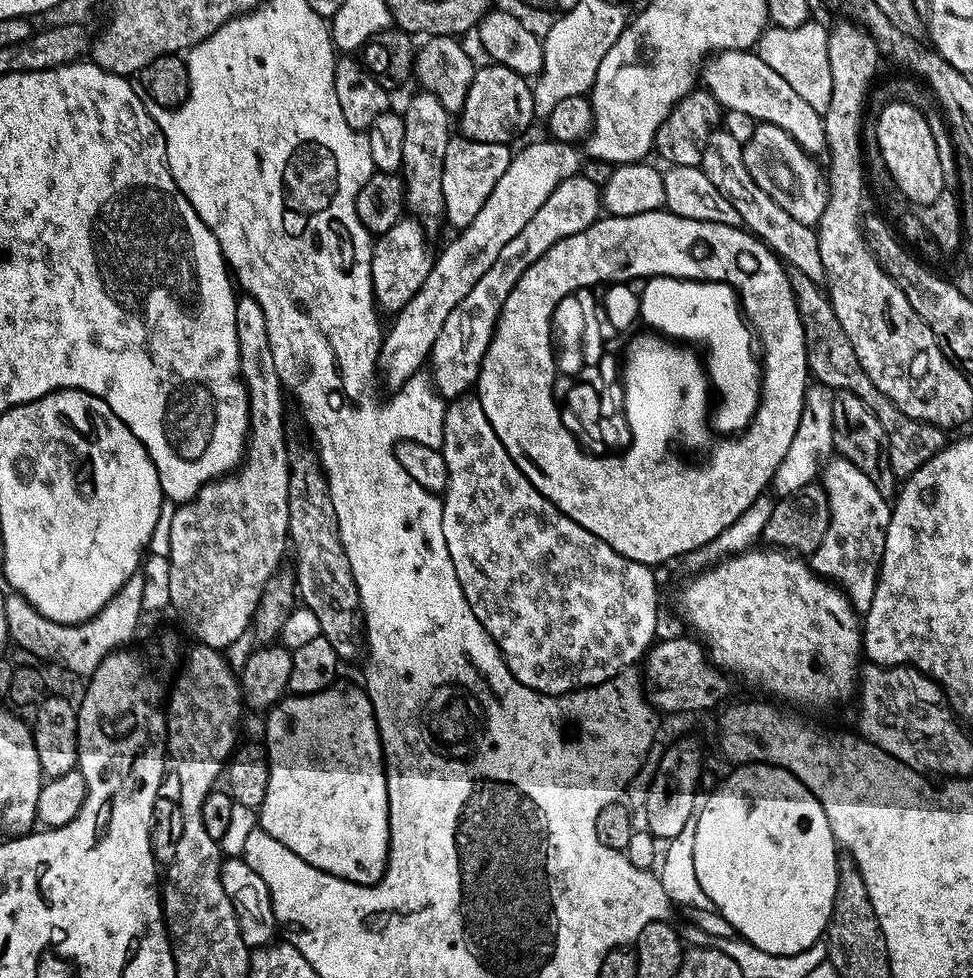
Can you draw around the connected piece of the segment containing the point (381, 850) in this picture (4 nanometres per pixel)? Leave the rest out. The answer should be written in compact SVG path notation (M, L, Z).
M337 682L331 688L315 692L309 696L285 695L284 699L270 709L267 709L268 721L264 724L262 743L268 754L268 769L270 782L266 782L266 798L262 798L262 806L258 809L258 827L266 830L270 838L282 842L286 850L298 854L302 862L314 866L331 876L342 878L355 884L377 884L384 876L388 865L388 839L390 838L390 822L388 821L388 791L386 790L386 774L384 773L384 747L380 741L380 731L376 715L367 691L363 687Z

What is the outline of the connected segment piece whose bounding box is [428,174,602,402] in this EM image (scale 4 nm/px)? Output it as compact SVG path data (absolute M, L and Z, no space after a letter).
M577 174L564 179L556 186L554 193L546 198L533 218L522 226L518 234L514 234L514 238L506 242L494 265L490 266L482 278L474 284L466 298L451 310L441 333L435 339L428 359L430 366L432 364L430 379L432 387L444 397L445 401L451 402L457 396L473 391L474 385L480 378L481 362L492 340L496 320L501 314L506 298L509 297L510 290L517 284L522 273L562 238L584 232L586 226L590 226L598 219L601 212L601 185L590 182L590 178L586 178L583 174Z

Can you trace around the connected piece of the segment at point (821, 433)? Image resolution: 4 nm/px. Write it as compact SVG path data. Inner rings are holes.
M809 383L802 402L802 418L798 418L798 430L794 430L794 438L782 458L778 470L774 470L774 478L770 485L777 497L793 495L817 479L822 468L822 459L833 455L834 449L834 398L833 389L824 384Z

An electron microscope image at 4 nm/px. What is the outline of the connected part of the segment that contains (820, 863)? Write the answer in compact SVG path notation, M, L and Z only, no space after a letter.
M741 764L731 769L733 772L709 794L703 797L698 811L694 817L694 827L691 829L692 844L690 851L694 854L694 874L698 874L698 886L706 890L706 898L710 898L713 909L720 913L726 922L730 922L733 933L745 936L760 952L769 952L772 956L796 956L807 948L812 948L816 943L821 943L822 937L828 931L828 919L834 906L834 890L836 889L836 861L838 859L838 845L832 836L830 822L826 818L826 810L814 798L794 774L772 764Z

